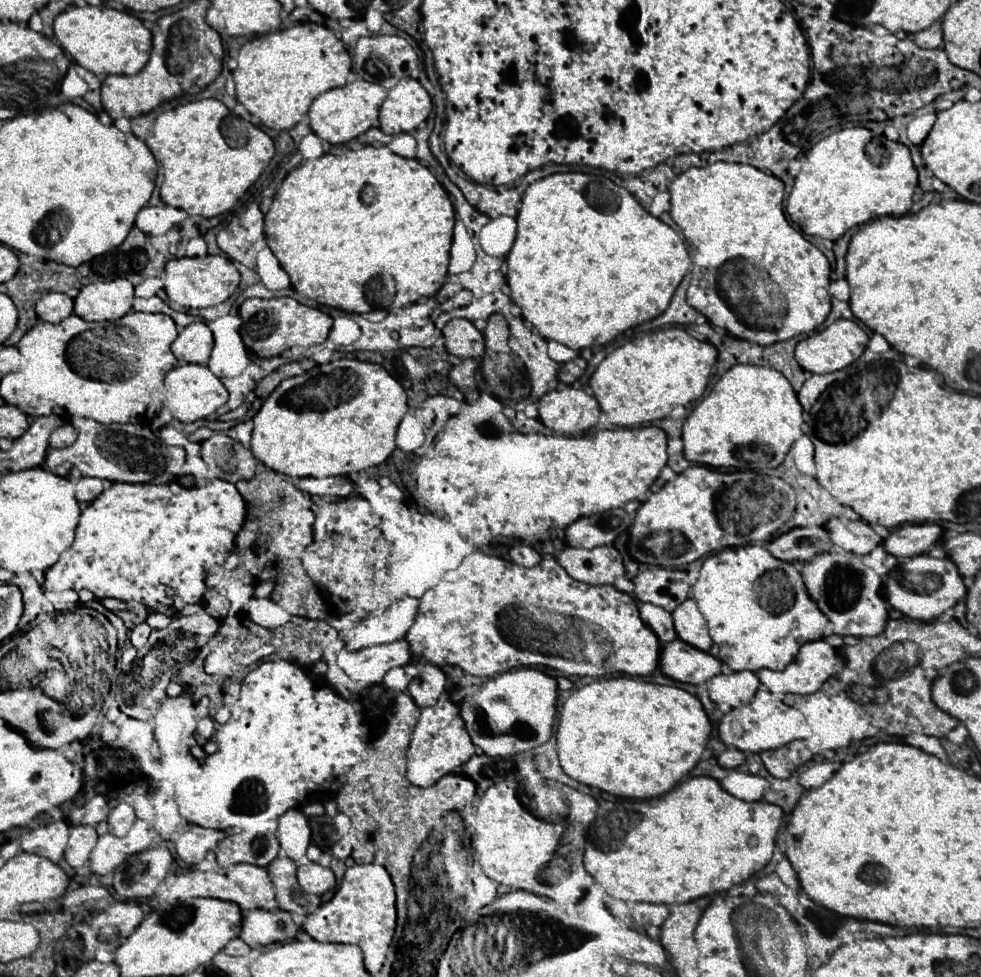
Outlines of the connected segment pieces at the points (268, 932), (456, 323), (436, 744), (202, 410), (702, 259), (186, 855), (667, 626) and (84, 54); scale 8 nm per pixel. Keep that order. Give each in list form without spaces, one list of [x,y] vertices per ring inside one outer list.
[[[248,910],[242,912],[240,938],[250,948],[268,946],[274,942],[290,942],[300,928],[290,912],[284,910]]]
[[[454,318],[444,326],[446,350],[462,358],[480,358],[484,354],[482,332],[466,318]]]
[[[444,692],[434,706],[422,708],[420,720],[412,728],[410,742],[406,748],[408,780],[414,786],[430,786],[444,774],[460,768],[476,752],[478,752],[476,746],[470,740],[466,740],[464,724],[462,718],[458,716],[458,706],[448,698],[448,692]]]
[[[178,364],[166,374],[164,386],[166,386],[166,408],[180,422],[194,422],[200,418],[208,418],[228,400],[228,392],[222,380],[214,376],[208,366],[202,364]]]
[[[714,162],[678,174],[668,190],[672,194],[670,216],[682,230],[690,258],[696,266],[692,268],[692,286],[686,288],[686,300],[714,326],[748,342],[770,346],[778,340],[812,332],[828,318],[832,308],[832,298],[828,294],[830,262],[814,244],[788,224],[782,210],[782,180],[750,164]]]
[[[190,826],[188,830],[180,830],[180,834],[174,840],[174,848],[188,866],[196,866],[204,860],[208,850],[214,850],[220,844],[224,836],[226,834],[222,830]]]
[[[644,602],[644,604],[640,604],[638,610],[640,610],[640,618],[644,620],[644,624],[648,624],[648,628],[652,628],[652,632],[656,632],[656,638],[660,640],[660,644],[666,644],[676,638],[670,614],[664,608]]]
[[[70,6],[54,20],[54,34],[60,46],[94,76],[138,74],[150,56],[152,32],[132,14],[108,6]]]

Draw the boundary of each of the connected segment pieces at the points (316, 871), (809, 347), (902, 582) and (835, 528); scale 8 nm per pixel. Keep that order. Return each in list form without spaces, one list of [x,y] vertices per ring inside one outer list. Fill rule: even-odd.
[[[310,860],[302,866],[298,866],[296,878],[298,878],[298,884],[302,886],[304,892],[317,896],[322,896],[337,885],[334,872],[330,868],[320,866],[318,862],[310,862]]]
[[[842,318],[842,320],[832,322],[828,328],[820,330],[820,332],[814,332],[812,336],[804,338],[796,346],[796,360],[808,372],[828,374],[828,372],[842,370],[844,366],[848,366],[854,360],[858,360],[862,356],[866,344],[868,344],[868,332],[860,324],[856,324],[854,320],[844,320]]]
[[[918,554],[902,558],[896,568],[890,570],[886,582],[882,584],[882,594],[890,608],[902,612],[910,620],[930,620],[952,608],[964,594],[962,576],[956,574],[956,564],[950,558],[932,558],[928,554]]]
[[[830,518],[824,526],[830,534],[832,546],[842,548],[854,554],[868,554],[872,548],[882,544],[882,538],[872,530],[872,526],[864,520],[846,520],[846,518]]]

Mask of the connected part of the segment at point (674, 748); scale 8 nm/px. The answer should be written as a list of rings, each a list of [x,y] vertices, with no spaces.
[[[632,676],[598,678],[570,694],[560,708],[556,728],[558,760],[560,768],[580,784],[620,798],[646,800],[670,792],[696,766],[706,748],[710,728],[702,702],[682,688],[650,684]]]

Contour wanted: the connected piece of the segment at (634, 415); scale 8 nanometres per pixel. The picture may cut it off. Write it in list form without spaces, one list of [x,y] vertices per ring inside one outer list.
[[[670,326],[660,328],[648,334],[642,334],[634,342],[626,342],[624,346],[618,346],[612,350],[600,366],[590,376],[590,388],[602,408],[602,412],[608,416],[608,420],[616,426],[642,426],[660,418],[666,418],[674,406],[686,406],[692,400],[700,398],[704,394],[709,382],[712,366],[716,364],[716,348],[704,340],[698,340],[690,336],[686,330]]]

